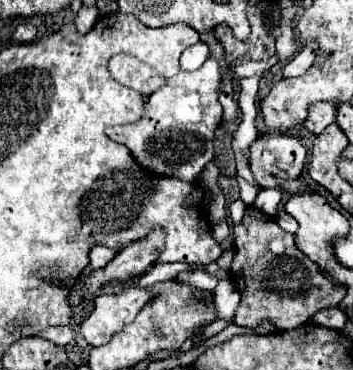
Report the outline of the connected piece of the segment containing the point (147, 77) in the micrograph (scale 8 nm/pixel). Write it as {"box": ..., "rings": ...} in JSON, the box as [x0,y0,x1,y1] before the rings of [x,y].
{"box":[107,53,165,97],"rings":[[[119,53],[111,57],[107,69],[117,83],[135,89],[143,97],[153,95],[159,87],[165,85],[165,79],[157,75],[153,67],[141,63],[137,57],[127,55],[127,53]]]}

